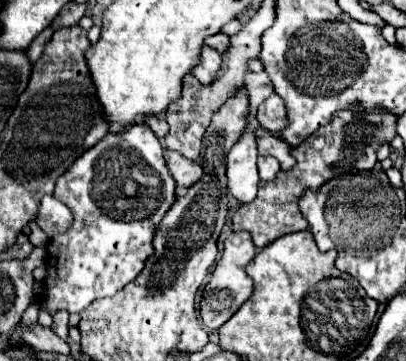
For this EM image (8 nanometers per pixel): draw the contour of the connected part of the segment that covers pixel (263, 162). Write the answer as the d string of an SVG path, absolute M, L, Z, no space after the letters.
M258 156L258 172L261 180L270 181L280 170L280 162L274 156Z

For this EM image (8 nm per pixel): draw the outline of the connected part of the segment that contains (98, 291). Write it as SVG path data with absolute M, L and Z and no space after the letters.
M132 124L124 132L108 132L96 146L84 152L58 180L54 198L64 202L72 212L72 228L64 234L50 238L48 252L48 278L46 278L46 302L48 312L68 310L82 312L96 298L106 298L122 290L128 282L144 270L144 264L154 256L154 232L168 208L176 200L176 180L168 172L164 160L164 148L148 124Z

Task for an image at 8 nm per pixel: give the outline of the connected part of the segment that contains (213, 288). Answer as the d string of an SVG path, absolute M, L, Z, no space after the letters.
M232 232L224 240L224 252L218 260L210 282L204 286L204 294L200 300L200 320L206 326L206 330L218 330L240 306L246 302L252 294L252 280L246 274L246 264L254 258L256 250L248 236L248 232Z

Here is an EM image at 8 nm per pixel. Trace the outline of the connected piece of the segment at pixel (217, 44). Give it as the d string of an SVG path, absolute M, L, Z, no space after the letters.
M214 34L214 36L210 36L206 42L204 42L206 46L210 46L210 48L214 48L214 50L218 50L218 52L224 52L226 48L228 48L228 44L230 44L230 36L226 36L226 34Z

